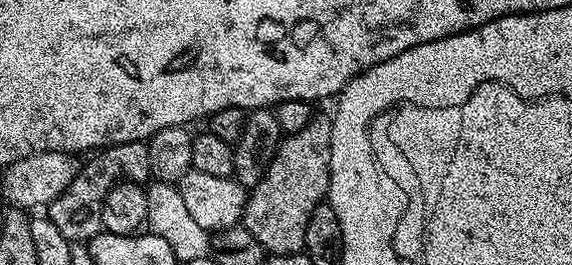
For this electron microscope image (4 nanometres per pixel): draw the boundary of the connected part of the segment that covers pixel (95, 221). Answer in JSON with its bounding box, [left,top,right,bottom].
[46,141,152,243]

